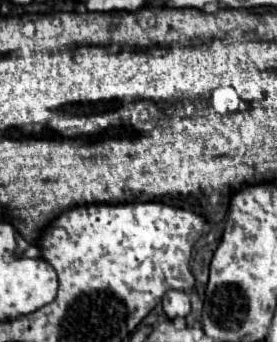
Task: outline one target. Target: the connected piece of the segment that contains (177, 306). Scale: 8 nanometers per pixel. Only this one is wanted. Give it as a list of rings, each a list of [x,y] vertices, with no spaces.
[[[170,290],[170,292],[166,292],[164,298],[162,298],[162,306],[164,306],[164,312],[166,312],[166,316],[170,320],[176,318],[176,316],[190,314],[190,298],[182,290]]]

